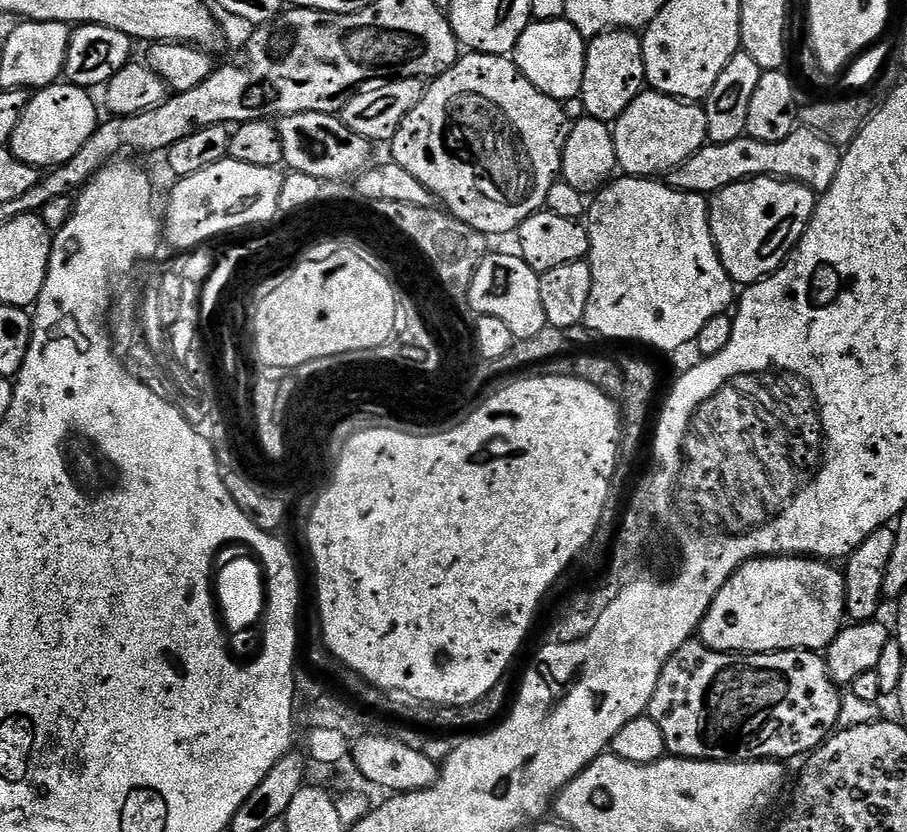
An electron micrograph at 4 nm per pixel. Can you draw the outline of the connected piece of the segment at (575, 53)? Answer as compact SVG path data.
M567 19L533 21L516 43L512 61L532 85L563 102L579 96L585 77L586 38Z

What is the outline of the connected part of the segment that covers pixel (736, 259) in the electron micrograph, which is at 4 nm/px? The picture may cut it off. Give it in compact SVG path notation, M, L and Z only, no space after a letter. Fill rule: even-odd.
M754 176L750 180L739 180L736 184L726 186L722 190L712 193L710 203L708 205L708 221L710 222L710 230L712 237L716 243L716 249L720 251L720 261L723 262L724 268L728 272L728 276L737 285L747 286L757 284L760 280L765 280L767 276L771 276L773 272L777 272L782 267L788 255L796 249L796 243L802 238L802 234L807 230L809 222L818 203L817 193L808 188L805 184L796 184L793 180L778 180L774 176Z

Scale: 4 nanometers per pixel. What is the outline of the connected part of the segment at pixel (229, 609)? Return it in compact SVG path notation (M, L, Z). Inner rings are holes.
M249 540L222 541L222 546L217 546L217 548L212 550L212 557L210 557L206 571L206 583L208 584L207 602L210 605L210 618L216 619L216 630L220 632L218 643L222 645L224 657L232 663L232 668L240 668L242 670L250 667L268 652L268 616L272 616L272 584L276 584L276 579L272 576L272 572L268 572L268 560L264 560L264 552L260 552L260 548L256 548L256 545L251 544Z

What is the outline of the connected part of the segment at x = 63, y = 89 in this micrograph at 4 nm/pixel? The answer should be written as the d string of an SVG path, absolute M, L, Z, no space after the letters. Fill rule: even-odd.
M57 82L48 88L33 91L26 114L22 114L22 122L18 122L18 130L14 130L10 141L12 155L41 170L51 170L70 162L70 158L82 150L86 138L90 138L96 129L98 104L92 101L92 96L89 89L67 82Z

